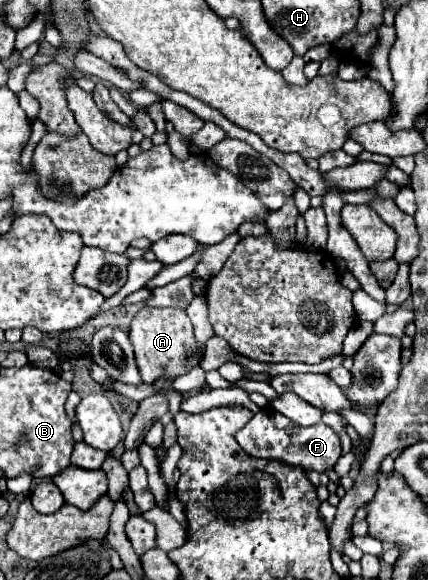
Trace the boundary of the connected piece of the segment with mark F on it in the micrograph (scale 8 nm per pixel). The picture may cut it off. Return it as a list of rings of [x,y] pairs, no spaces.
[[[262,409],[252,417],[252,421],[236,435],[240,447],[254,457],[270,459],[270,461],[284,461],[288,465],[300,465],[302,469],[314,469],[318,473],[324,473],[326,469],[332,469],[342,455],[342,443],[338,433],[324,425],[316,423],[312,427],[300,427],[298,423],[292,423],[288,417],[280,415],[278,411]]]

